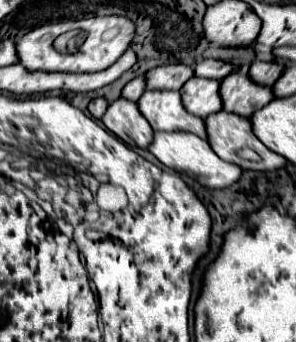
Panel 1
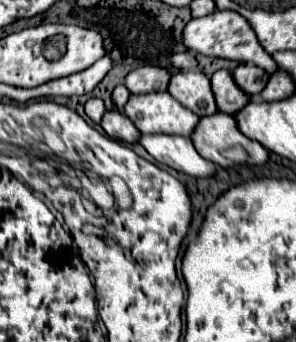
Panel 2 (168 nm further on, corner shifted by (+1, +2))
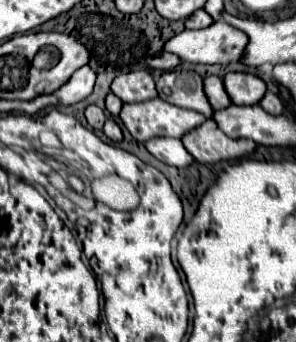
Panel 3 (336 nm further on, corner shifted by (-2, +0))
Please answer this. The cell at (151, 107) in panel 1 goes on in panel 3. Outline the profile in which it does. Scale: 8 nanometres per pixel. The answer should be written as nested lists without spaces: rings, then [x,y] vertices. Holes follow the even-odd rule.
[[[152,98],[138,104],[124,104],[120,120],[138,142],[146,142],[156,136],[182,138],[186,132],[204,124],[206,118],[200,112]]]

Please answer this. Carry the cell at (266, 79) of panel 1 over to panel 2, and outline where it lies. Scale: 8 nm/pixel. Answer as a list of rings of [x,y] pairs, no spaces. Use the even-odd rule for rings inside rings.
[[[239,64],[231,74],[233,74],[233,80],[237,82],[237,86],[241,90],[245,90],[245,94],[249,94],[251,98],[255,98],[269,80],[267,72],[253,64]]]

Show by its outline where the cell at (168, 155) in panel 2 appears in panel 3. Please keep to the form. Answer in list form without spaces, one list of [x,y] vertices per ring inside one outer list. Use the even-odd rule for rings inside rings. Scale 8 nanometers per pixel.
[[[152,138],[146,142],[146,150],[164,164],[176,168],[188,168],[194,162],[194,156],[182,146],[178,138]]]

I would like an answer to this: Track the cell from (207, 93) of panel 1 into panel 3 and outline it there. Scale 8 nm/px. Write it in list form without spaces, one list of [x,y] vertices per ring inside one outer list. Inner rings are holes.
[[[192,70],[164,72],[158,78],[156,88],[158,88],[158,96],[166,102],[172,102],[174,106],[196,110],[196,112],[204,114],[206,118],[212,118],[212,114],[214,114],[206,94],[204,94],[202,76]]]

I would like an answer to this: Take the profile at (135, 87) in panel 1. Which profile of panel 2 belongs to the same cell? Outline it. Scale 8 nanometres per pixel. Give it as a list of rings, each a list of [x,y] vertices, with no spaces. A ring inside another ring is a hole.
[[[119,84],[119,86],[115,86],[113,88],[113,94],[111,94],[111,98],[113,98],[113,104],[115,104],[115,108],[121,112],[123,110],[123,106],[125,106],[125,102],[129,100],[129,90],[123,86],[123,84]]]

